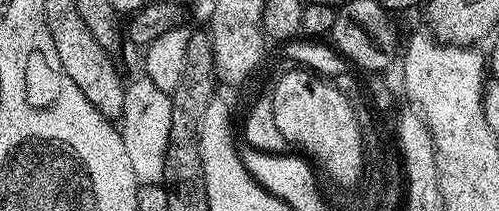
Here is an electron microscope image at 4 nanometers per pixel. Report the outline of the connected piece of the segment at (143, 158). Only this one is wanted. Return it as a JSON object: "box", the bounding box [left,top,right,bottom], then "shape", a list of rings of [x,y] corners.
{"box":[120,76,171,184],"shape":[[[139,76],[126,86],[124,104],[120,115],[120,133],[128,156],[131,157],[132,170],[140,184],[159,184],[164,174],[164,156],[167,152],[168,132],[171,131],[171,100],[169,93],[159,88],[151,78]]]}

